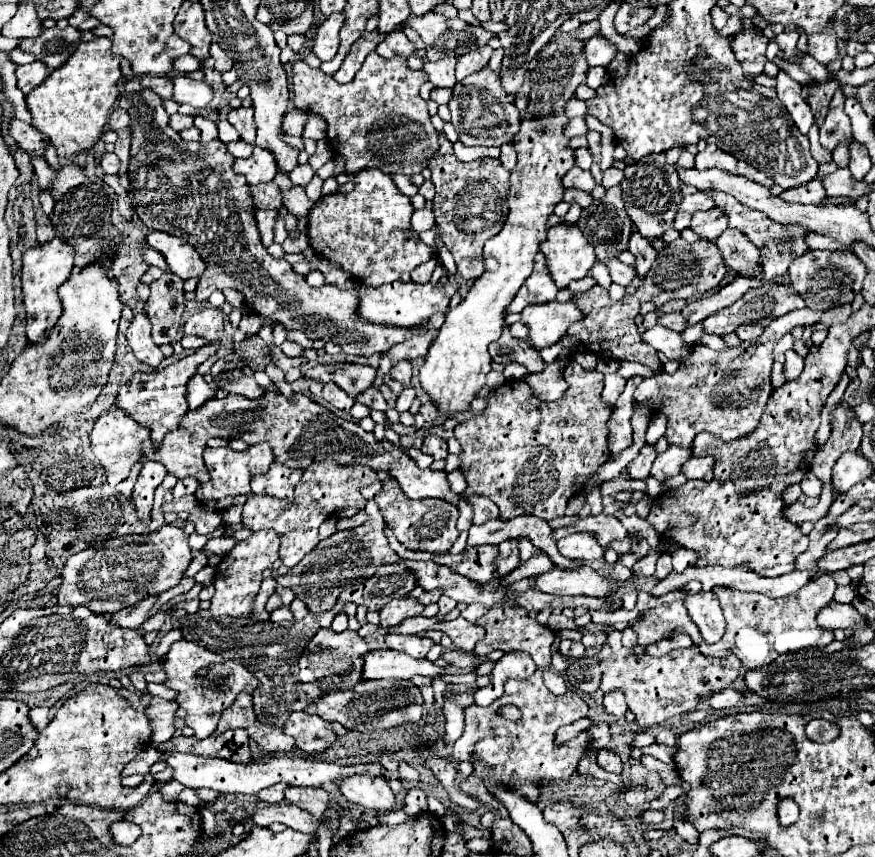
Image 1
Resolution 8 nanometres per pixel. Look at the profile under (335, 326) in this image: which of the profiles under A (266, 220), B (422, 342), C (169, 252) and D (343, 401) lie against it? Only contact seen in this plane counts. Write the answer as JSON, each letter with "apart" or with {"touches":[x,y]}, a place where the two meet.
{"A":{"touches":[258,229]},"B":{"touches":[401,342]},"C":{"touches":[186,242]},"D":"apart"}

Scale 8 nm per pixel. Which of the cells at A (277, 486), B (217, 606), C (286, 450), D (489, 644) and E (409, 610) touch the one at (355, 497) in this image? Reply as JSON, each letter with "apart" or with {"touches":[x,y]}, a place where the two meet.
{"A":{"touches":[281,498]},"B":{"touches":[276,534]},"C":{"touches":[341,464]},"D":"apart","E":"apart"}

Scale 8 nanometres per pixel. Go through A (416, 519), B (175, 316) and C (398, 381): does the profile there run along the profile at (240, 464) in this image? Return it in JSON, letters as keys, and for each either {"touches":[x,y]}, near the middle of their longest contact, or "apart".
{"A":"apart","B":"apart","C":"apart"}

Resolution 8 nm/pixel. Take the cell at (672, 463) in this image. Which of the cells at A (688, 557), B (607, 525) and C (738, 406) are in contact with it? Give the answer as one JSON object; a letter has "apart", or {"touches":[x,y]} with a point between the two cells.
{"A":"apart","B":"apart","C":{"touches":[680,446]}}

